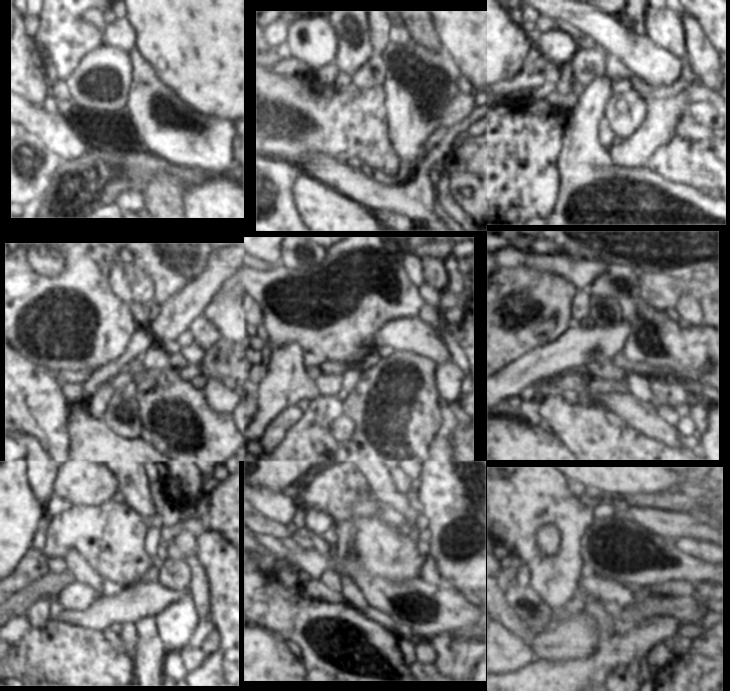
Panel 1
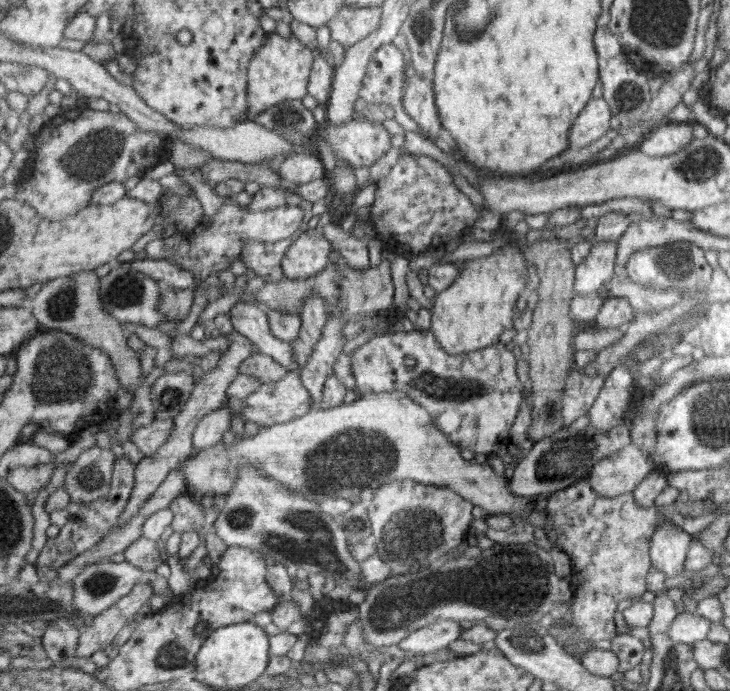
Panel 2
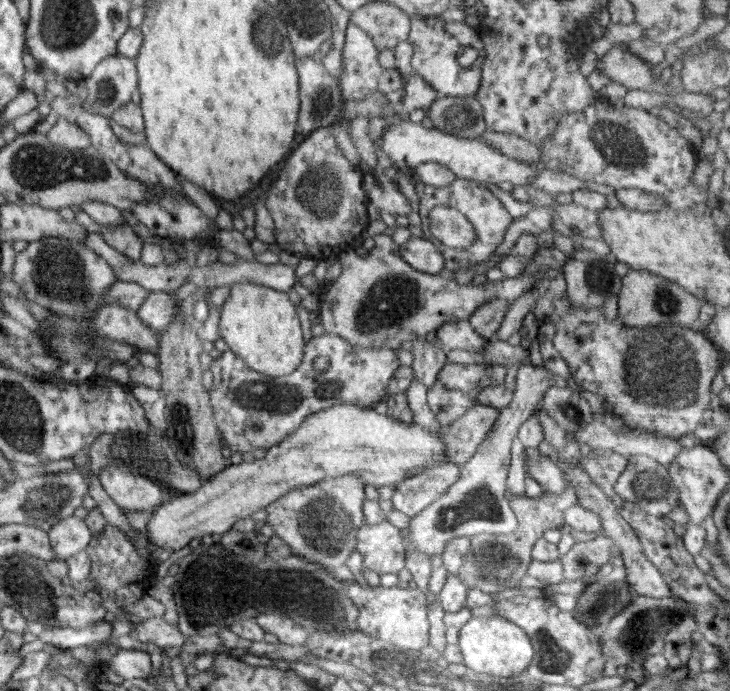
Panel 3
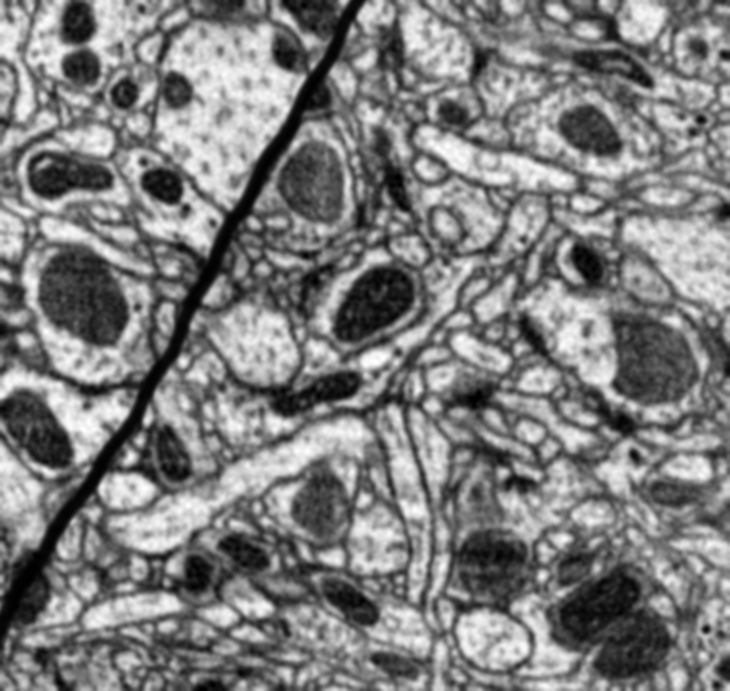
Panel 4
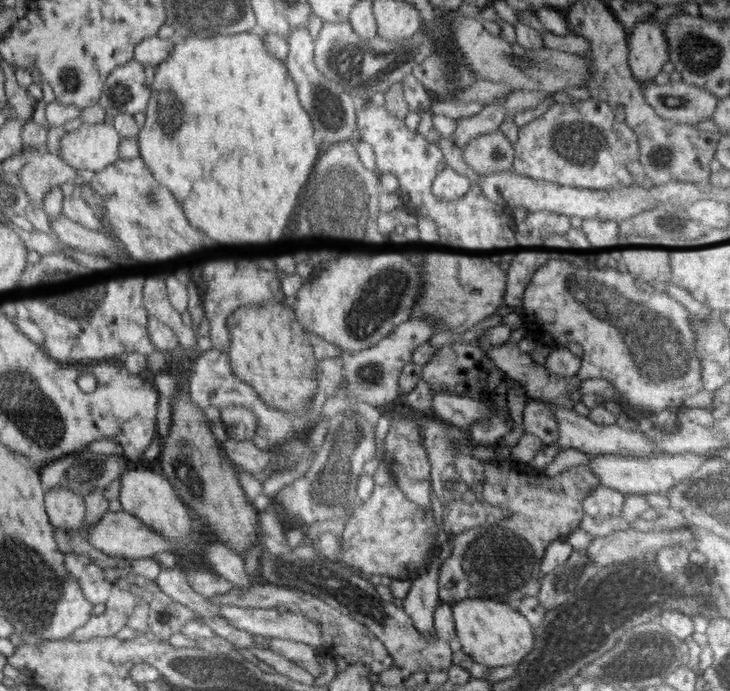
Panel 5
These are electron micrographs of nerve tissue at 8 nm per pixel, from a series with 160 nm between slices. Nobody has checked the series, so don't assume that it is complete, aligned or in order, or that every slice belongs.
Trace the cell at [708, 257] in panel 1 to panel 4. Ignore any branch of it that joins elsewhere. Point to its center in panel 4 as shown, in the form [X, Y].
[167, 526]

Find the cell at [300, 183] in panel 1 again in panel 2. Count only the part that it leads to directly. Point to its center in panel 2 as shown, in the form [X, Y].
[620, 473]

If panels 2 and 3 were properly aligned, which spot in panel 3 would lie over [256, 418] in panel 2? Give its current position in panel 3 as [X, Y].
[473, 418]

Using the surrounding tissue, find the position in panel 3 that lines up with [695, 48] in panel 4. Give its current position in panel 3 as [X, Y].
[702, 52]

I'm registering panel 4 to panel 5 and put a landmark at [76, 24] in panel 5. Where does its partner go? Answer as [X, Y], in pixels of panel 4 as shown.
[86, 22]

